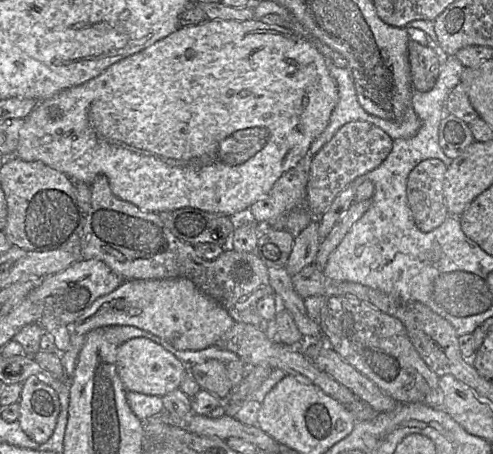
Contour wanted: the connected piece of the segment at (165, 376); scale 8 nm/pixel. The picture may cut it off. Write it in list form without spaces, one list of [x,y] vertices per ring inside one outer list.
[[[136,337],[121,344],[117,350],[116,367],[127,391],[160,397],[180,388],[189,370],[174,354],[146,337]]]

